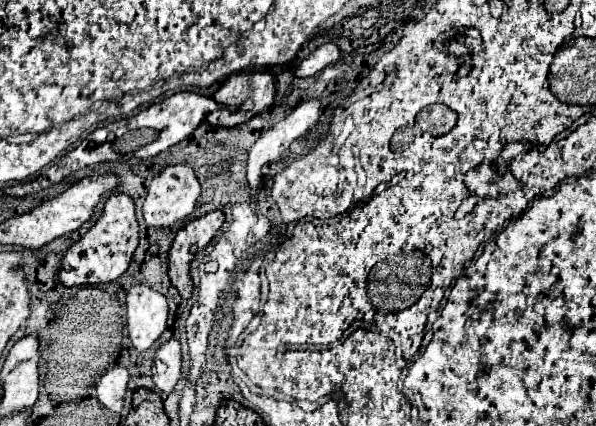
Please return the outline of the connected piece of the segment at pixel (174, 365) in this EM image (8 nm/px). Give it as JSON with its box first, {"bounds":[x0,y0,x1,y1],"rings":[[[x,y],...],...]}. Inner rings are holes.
{"bounds":[152,338,180,390],"rings":[[[176,338],[168,340],[166,344],[156,348],[154,354],[154,366],[152,366],[152,380],[158,386],[158,390],[174,390],[178,378],[180,378],[180,342]]]}

